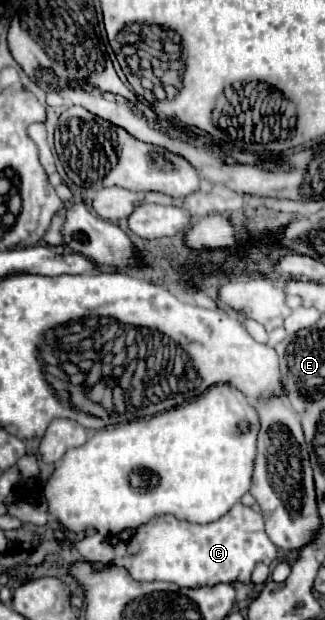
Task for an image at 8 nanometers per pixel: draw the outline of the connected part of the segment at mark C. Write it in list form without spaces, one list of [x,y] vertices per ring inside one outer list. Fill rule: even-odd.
[[[236,504],[228,514],[210,524],[190,524],[172,514],[162,514],[136,530],[112,536],[116,566],[124,566],[134,580],[176,582],[184,588],[216,586],[220,582],[250,582],[256,562],[272,564],[278,548],[264,532],[264,518],[250,506]]]

